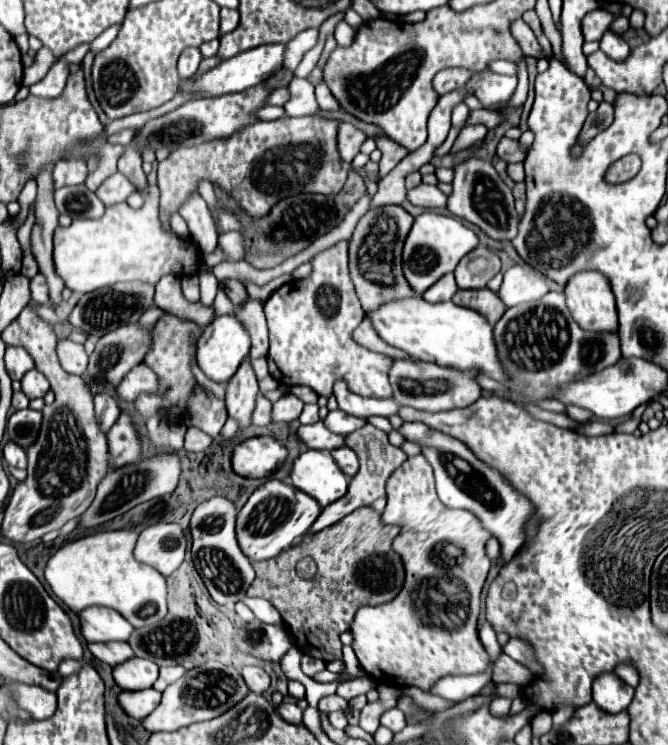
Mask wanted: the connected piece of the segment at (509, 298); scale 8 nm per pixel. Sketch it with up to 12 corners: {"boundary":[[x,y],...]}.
{"boundary":[[527,263],[505,271],[499,297],[507,307],[549,293],[545,275]]}

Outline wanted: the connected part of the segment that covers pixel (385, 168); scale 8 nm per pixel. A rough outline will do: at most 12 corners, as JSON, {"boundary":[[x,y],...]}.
{"boundary":[[375,137],[383,157],[379,175],[387,175],[409,153],[389,137]]}

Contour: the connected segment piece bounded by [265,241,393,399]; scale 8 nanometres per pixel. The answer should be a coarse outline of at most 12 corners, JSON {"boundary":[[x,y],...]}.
{"boundary":[[349,241],[265,303],[269,373],[323,397],[391,397],[393,359],[353,341]]}

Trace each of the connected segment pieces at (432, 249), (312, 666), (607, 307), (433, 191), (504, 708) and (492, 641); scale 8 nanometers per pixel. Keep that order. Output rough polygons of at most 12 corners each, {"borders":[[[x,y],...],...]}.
{"borders":[[[415,217],[403,273],[421,295],[475,247],[463,219]],[[311,655],[301,657],[301,671],[315,677],[325,669],[325,661]],[[575,273],[567,287],[573,319],[591,331],[615,331],[609,279]],[[417,185],[407,191],[413,205],[441,209],[447,205],[435,185]],[[497,697],[491,701],[491,713],[499,717],[511,707],[511,699]],[[486,621],[481,625],[483,645],[497,657],[501,645],[497,643],[493,627]]]}

